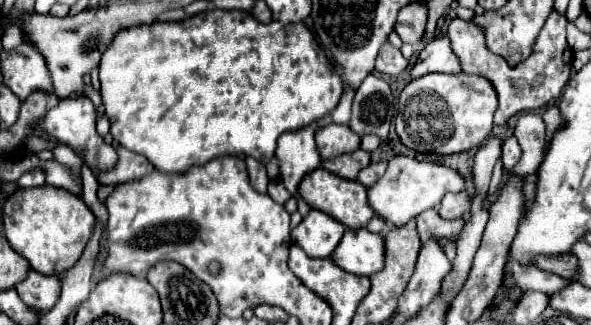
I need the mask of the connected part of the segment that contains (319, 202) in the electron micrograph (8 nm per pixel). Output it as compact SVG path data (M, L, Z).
M324 167L314 169L312 173L304 175L304 179L298 185L298 193L300 197L318 211L324 211L328 215L332 215L334 219L340 219L340 223L344 223L350 229L360 229L366 227L366 223L374 217L372 209L368 207L368 199L366 199L366 189L362 187L360 181L348 181L348 179L340 179L334 173L326 171Z

